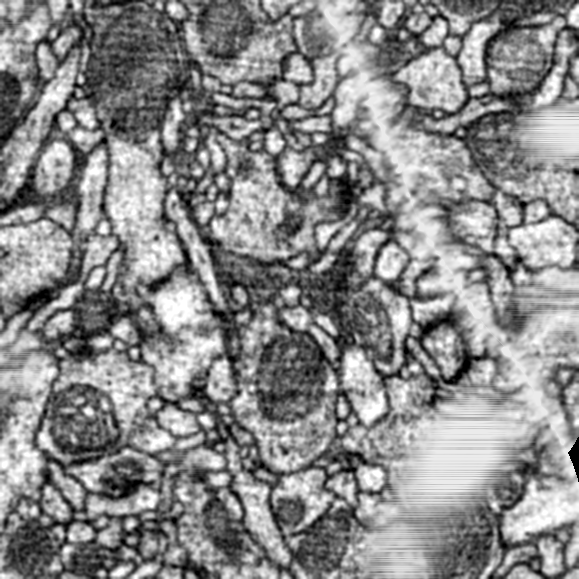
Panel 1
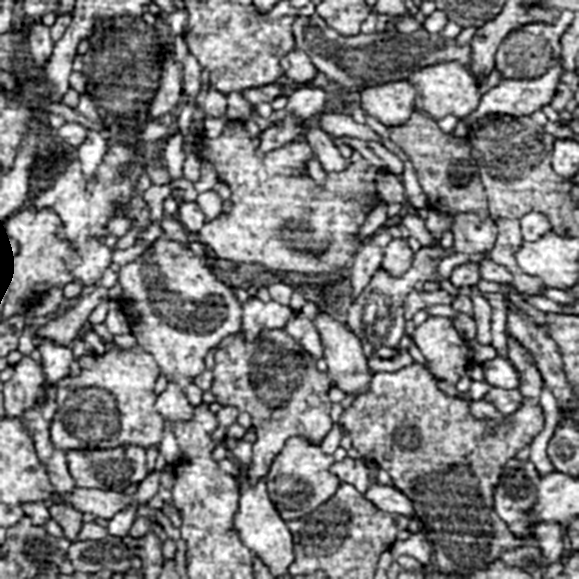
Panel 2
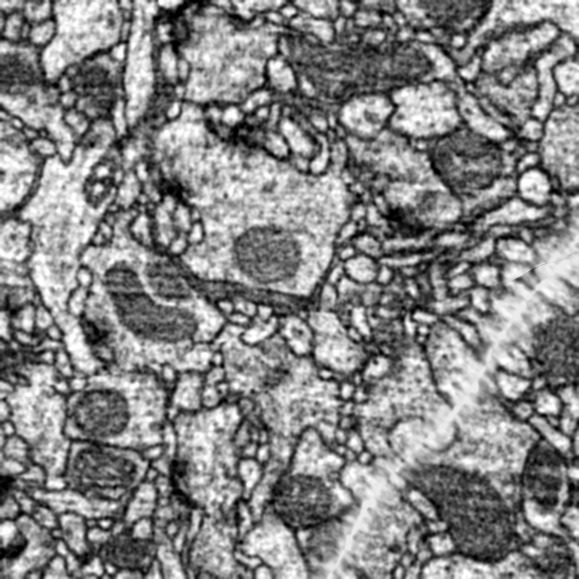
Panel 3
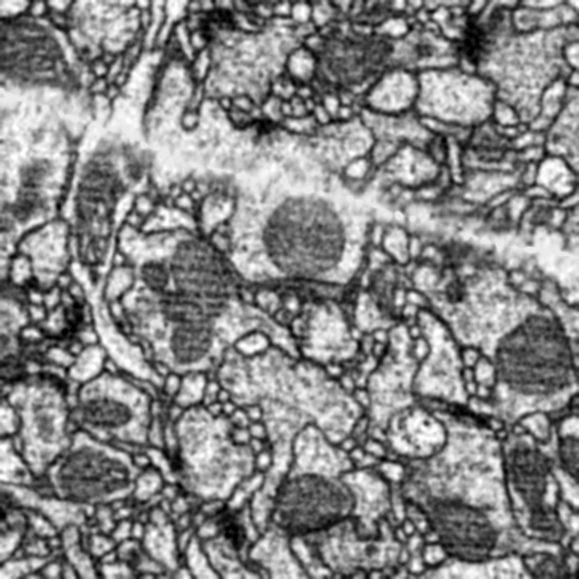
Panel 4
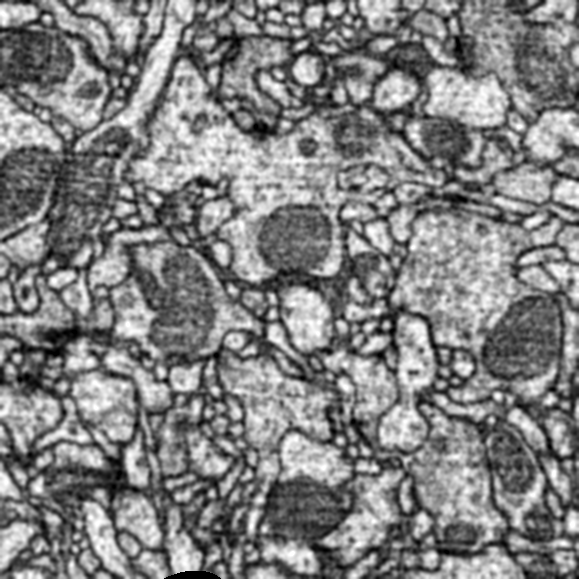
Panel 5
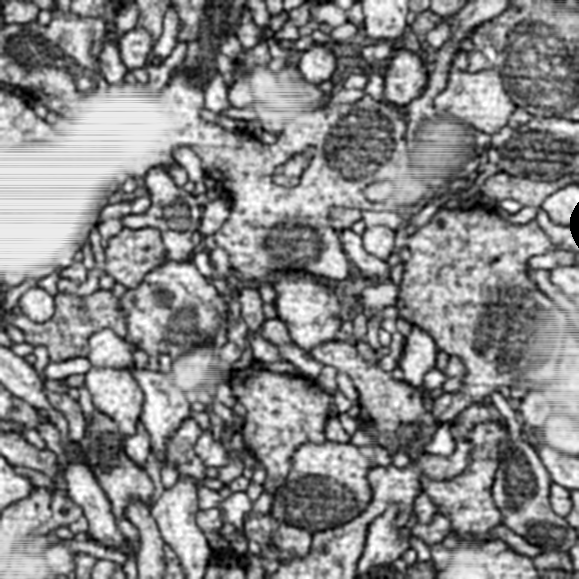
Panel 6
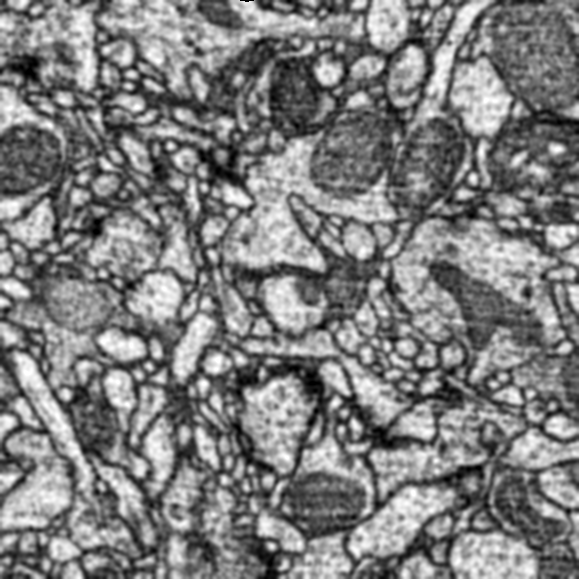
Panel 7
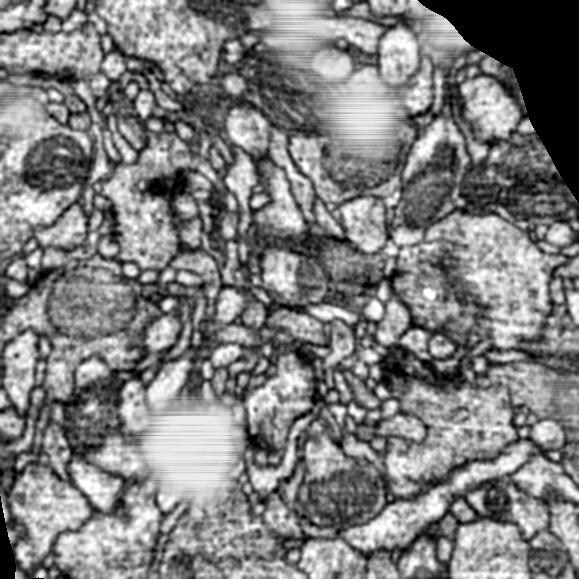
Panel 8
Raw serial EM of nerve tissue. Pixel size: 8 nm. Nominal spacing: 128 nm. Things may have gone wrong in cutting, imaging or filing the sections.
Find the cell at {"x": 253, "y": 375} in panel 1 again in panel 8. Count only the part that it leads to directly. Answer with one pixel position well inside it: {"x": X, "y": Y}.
{"x": 270, "y": 412}

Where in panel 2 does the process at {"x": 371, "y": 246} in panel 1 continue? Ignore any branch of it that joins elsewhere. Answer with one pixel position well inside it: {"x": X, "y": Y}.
{"x": 370, "y": 259}

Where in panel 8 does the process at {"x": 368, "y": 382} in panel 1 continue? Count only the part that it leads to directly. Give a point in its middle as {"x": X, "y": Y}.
{"x": 294, "y": 280}

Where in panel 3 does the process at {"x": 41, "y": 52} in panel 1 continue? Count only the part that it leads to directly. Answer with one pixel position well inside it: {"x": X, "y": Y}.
{"x": 12, "y": 28}

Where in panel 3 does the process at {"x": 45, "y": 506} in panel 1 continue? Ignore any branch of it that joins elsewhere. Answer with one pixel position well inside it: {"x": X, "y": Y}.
{"x": 75, "y": 527}

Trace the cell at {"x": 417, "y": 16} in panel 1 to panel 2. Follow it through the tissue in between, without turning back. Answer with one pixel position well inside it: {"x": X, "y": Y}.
{"x": 410, "y": 25}

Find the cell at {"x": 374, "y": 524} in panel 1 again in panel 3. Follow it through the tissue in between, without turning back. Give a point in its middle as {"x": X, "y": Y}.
{"x": 419, "y": 501}

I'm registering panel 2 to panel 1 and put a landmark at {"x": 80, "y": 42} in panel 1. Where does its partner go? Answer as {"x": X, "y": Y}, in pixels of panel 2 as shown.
{"x": 70, "y": 38}

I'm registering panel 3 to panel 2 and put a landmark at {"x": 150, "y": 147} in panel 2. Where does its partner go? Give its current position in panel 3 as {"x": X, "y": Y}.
{"x": 123, "y": 160}

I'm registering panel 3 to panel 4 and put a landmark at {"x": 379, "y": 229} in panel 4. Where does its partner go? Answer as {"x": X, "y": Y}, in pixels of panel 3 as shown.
{"x": 339, "y": 249}

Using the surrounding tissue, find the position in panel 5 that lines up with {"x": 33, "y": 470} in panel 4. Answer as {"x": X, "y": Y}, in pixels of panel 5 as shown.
{"x": 24, "y": 476}

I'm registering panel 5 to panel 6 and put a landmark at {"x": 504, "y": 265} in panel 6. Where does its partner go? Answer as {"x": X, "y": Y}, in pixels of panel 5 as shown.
{"x": 508, "y": 262}

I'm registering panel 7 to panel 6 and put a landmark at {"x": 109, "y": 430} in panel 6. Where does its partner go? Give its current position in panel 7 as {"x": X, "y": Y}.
{"x": 106, "y": 424}

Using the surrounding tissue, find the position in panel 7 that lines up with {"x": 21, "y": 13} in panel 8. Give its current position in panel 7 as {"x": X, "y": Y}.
{"x": 0, "y": 1}

